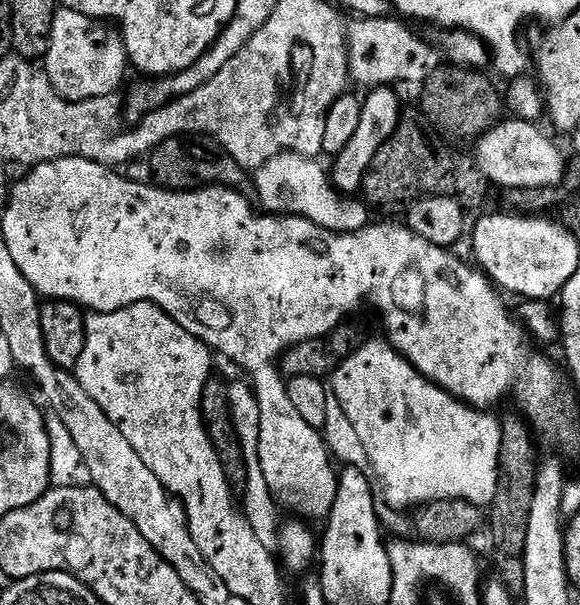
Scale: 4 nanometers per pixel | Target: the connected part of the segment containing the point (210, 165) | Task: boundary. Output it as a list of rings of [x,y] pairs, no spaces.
[[[184,136],[165,140],[149,155],[150,173],[155,173],[154,181],[160,187],[186,192],[209,186],[226,186],[237,190],[248,200],[258,199],[254,177],[233,156],[223,151],[218,142],[207,136]]]

